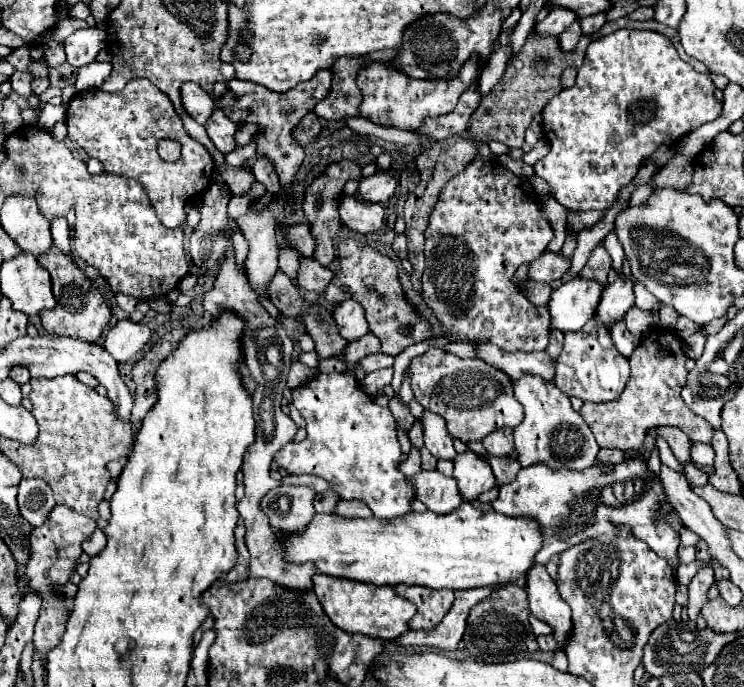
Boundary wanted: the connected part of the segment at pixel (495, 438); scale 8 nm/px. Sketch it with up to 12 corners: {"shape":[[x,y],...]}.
{"shape":[[501,428],[481,440],[491,456],[509,456],[515,450],[513,430]]}

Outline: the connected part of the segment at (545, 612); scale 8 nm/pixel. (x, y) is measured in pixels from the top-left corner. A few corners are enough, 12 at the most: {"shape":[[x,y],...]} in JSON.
{"shape":[[547,570],[527,574],[529,610],[553,628],[557,650],[571,640],[571,608]]}

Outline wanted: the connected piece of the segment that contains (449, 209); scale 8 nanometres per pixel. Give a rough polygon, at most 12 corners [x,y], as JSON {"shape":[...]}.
{"shape":[[481,156],[425,228],[449,342],[547,348],[513,274],[553,238],[529,178]]}

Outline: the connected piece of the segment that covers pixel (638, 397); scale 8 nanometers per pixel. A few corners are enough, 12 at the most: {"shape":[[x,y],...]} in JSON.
{"shape":[[637,346],[609,404],[585,402],[599,448],[635,452],[653,426],[691,442],[713,428],[685,406],[683,346]]}

